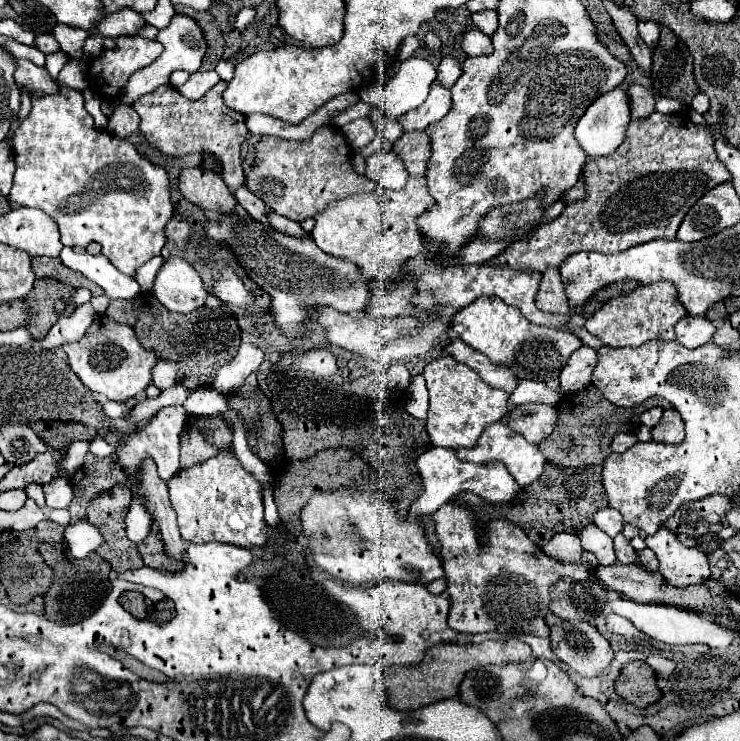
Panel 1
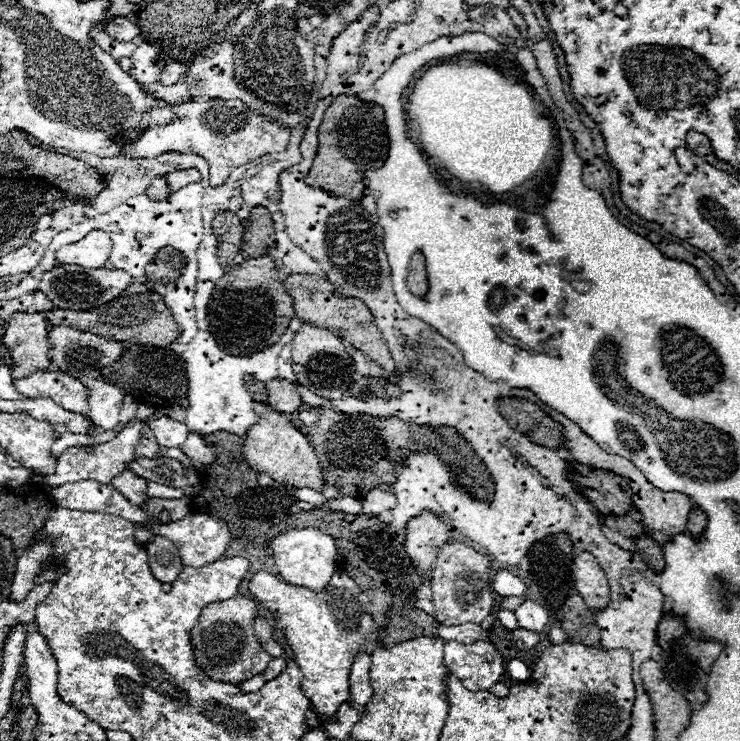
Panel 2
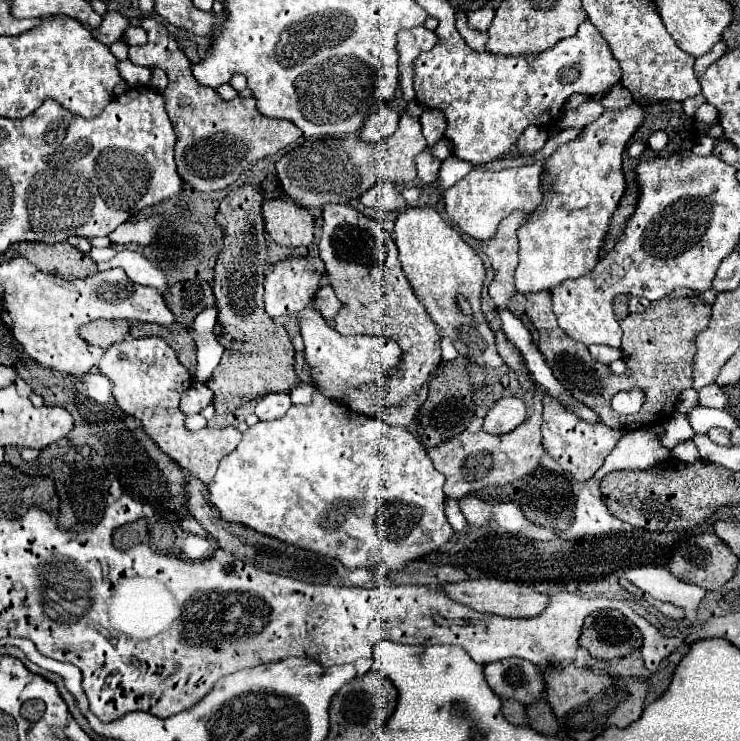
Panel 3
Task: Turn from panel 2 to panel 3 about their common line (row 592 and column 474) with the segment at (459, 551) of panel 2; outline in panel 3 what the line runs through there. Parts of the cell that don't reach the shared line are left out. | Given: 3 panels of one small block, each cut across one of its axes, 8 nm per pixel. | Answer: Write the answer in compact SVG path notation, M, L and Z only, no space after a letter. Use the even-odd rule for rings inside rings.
M536 390L532 416L528 418L528 422L524 422L510 434L494 436L486 432L462 432L456 438L428 450L434 462L434 468L446 476L444 492L448 498L460 500L466 494L474 494L476 490L482 490L486 486L512 484L514 480L532 474L540 466L540 458L546 454L546 450L542 448L542 436L540 436L544 396L546 396L546 390Z

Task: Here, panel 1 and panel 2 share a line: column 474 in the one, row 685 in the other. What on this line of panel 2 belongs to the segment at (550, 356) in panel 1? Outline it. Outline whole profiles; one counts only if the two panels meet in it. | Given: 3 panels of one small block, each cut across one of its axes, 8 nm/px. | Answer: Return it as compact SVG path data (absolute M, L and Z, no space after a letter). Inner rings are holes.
M264 570L254 574L248 588L256 600L278 614L278 628L284 630L288 646L294 650L294 658L304 674L304 684L300 688L318 718L336 722L336 708L350 700L350 668L372 632L376 632L374 618L368 612L368 596L342 572L336 572L322 592L286 584Z

